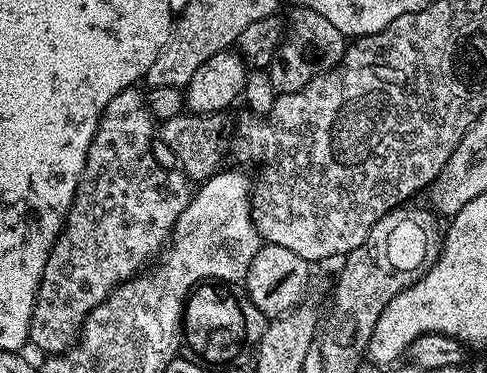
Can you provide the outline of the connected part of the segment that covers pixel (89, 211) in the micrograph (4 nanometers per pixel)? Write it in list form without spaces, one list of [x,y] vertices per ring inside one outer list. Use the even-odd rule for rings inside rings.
[[[136,86],[124,87],[119,93],[115,93],[115,97],[111,97],[111,101],[107,101],[107,109],[103,109],[99,125],[95,129],[95,137],[91,141],[91,145],[87,149],[87,161],[85,168],[81,174],[81,180],[77,186],[77,192],[73,198],[71,209],[65,218],[65,224],[61,226],[59,237],[55,241],[55,245],[51,249],[51,253],[47,257],[47,265],[43,269],[43,277],[39,281],[39,289],[35,297],[35,305],[31,313],[31,329],[29,330],[29,343],[37,346],[39,350],[45,351],[46,356],[60,355],[62,351],[66,351],[69,347],[77,342],[81,334],[81,326],[85,317],[91,313],[91,309],[95,309],[102,301],[109,296],[120,283],[126,283],[128,279],[133,278],[146,266],[145,262],[149,258],[156,256],[170,242],[173,234],[173,227],[179,221],[179,215],[187,209],[191,198],[191,180],[183,174],[182,171],[170,169],[159,165],[159,161],[155,161],[153,156],[153,136],[155,134],[155,120],[153,114],[149,112],[149,105],[144,94],[137,92]]]

